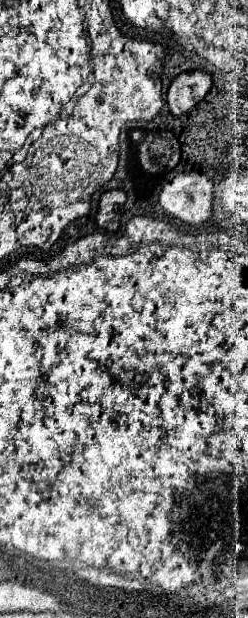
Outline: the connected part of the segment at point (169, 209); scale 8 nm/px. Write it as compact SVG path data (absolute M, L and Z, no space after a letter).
M175 174L161 190L163 210L187 224L201 224L211 216L213 182L203 174Z

